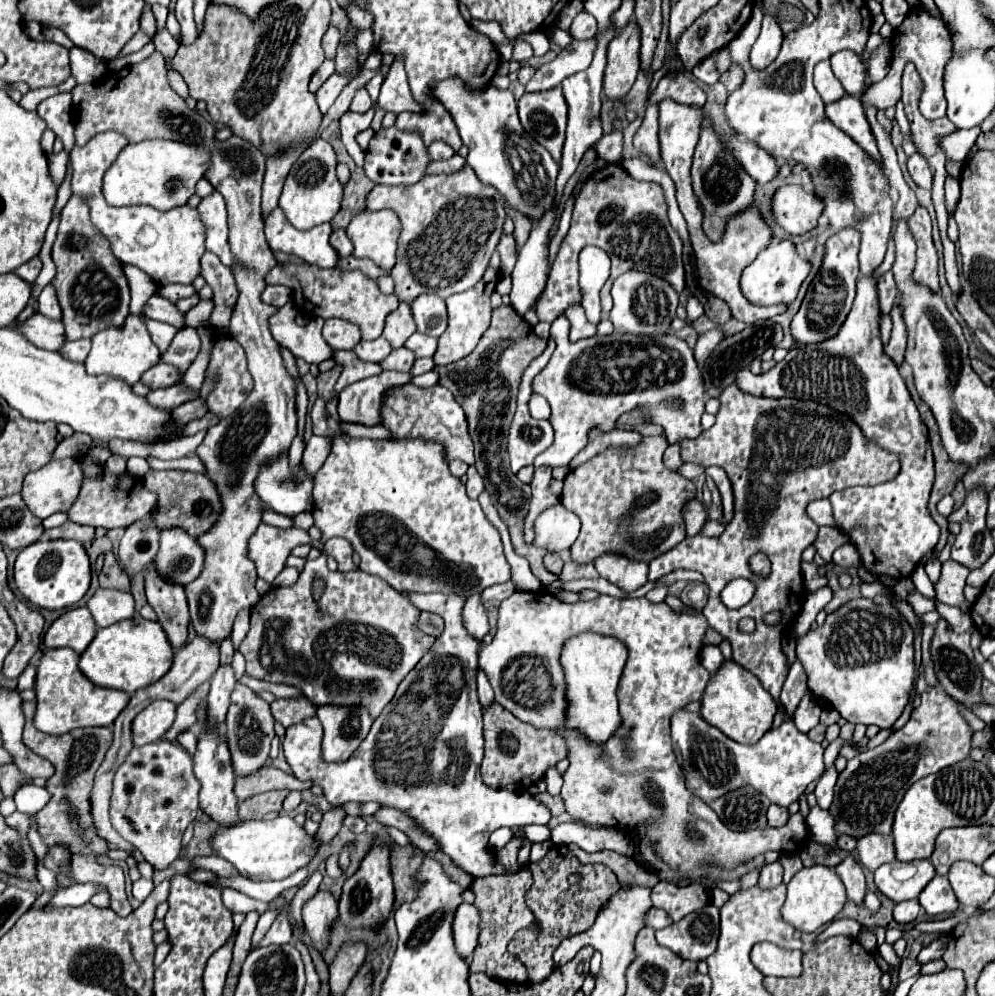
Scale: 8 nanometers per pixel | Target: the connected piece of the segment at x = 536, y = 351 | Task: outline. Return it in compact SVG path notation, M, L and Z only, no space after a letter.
M501 304L499 308L493 310L491 324L485 330L483 338L479 340L477 348L463 360L443 370L433 370L433 372L439 374L439 384L451 390L455 400L465 410L465 416L469 422L469 434L475 444L475 460L477 460L475 468L485 480L485 490L489 492L493 506L497 508L501 520L509 528L515 552L529 560L533 574L543 584L549 584L557 580L557 576L547 572L543 565L543 557L547 550L532 543L525 544L523 540L523 518L529 508L531 488L529 484L523 484L521 480L517 480L517 476L509 468L509 456L507 456L507 430L515 414L517 386L519 386L521 374L535 356L543 354L545 348L547 348L547 340L537 338L533 328L511 306Z

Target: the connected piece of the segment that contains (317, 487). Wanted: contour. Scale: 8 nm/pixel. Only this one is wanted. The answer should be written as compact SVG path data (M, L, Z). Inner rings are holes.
M317 398L313 410L313 434L331 436L333 448L329 458L325 460L323 468L315 476L313 484L313 518L315 526L321 530L321 544L329 538L341 536L351 542L353 552L361 556L359 568L367 574L377 574L385 582L389 582L397 592L443 592L443 594L459 594L459 596L473 596L473 592L481 592L489 586L501 584L509 580L509 564L503 554L499 532L487 522L483 510L477 500L469 500L465 494L465 484L451 476L443 448L435 442L423 440L355 440L349 436L339 434L339 424L325 414L325 400ZM395 532L407 532L417 542L423 542L433 552L437 552L443 566L423 566L419 560L419 552L411 552L405 560L407 550L399 546L399 554L387 556L389 546L395 544L391 538Z

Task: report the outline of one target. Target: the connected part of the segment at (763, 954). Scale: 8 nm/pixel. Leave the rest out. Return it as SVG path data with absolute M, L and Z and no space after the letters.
M761 942L751 950L753 964L765 976L799 976L803 950L783 950L775 944Z

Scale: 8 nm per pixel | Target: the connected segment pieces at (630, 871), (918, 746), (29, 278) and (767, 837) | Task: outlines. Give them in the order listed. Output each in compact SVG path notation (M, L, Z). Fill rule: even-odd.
M569 844L567 848L583 864L591 864L591 860L597 860L597 862L609 866L617 874L619 884L623 888L629 888L629 886L647 886L649 888L649 886L655 886L659 882L657 874L641 868L633 858L627 858L623 854L617 854L617 852L585 852L585 850L577 848L575 844Z
M939 686L923 692L921 704L913 710L909 722L875 748L859 748L857 742L853 742L853 724L841 726L841 740L851 742L857 756L853 756L847 762L847 768L839 772L835 784L835 798L829 812L835 818L837 834L853 838L861 838L871 832L891 834L893 814L907 788L923 776L965 760L971 750L971 734L973 732L959 714L957 704Z
M35 256L35 258L31 258L29 262L25 262L21 268L17 268L15 274L17 274L19 278L23 278L25 282L31 284L31 282L35 282L35 278L39 276L41 268L43 268L43 266L41 266L41 260Z
M513 592L507 600L499 606L499 620L497 620L497 634L493 642L481 646L479 652L479 666L485 670L493 690L495 700L511 710L519 720L535 726L535 728L549 728L561 732L567 742L567 760L569 768L563 774L563 790L561 798L565 802L567 814L573 820L581 820L581 824L597 824L601 828L625 828L635 832L637 828L645 830L645 840L649 842L651 850L671 868L677 872L691 872L695 868L721 868L733 870L737 866L747 864L751 858L765 854L767 850L785 850L795 852L801 850L807 842L807 828L803 840L803 818L801 814L793 814L789 822L781 828L765 828L765 830L751 830L751 832L733 832L723 826L719 816L693 792L687 790L683 772L675 760L669 736L669 720L673 712L681 710L685 704L695 702L703 696L703 690L711 678L699 662L701 640L707 632L707 620L703 612L689 616L671 610L665 602L653 604L647 598L613 598L607 594L599 594L595 600L589 602L575 602L567 604L557 600L551 594L543 592ZM581 632L593 632L603 636L613 636L621 640L627 650L629 658L625 662L617 698L619 698L619 716L621 724L617 732L611 736L605 746L589 744L581 732L569 732L565 728L565 708L569 706L565 698L565 674L561 668L561 648L569 636L577 636Z

